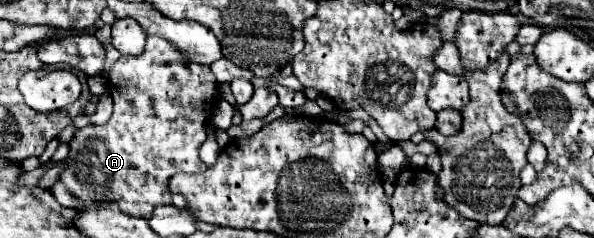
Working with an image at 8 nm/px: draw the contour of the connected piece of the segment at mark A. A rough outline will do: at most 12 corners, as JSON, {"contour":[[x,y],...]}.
{"contour":[[164,38],[120,56],[104,126],[50,192],[150,218],[198,158],[218,80]]}

